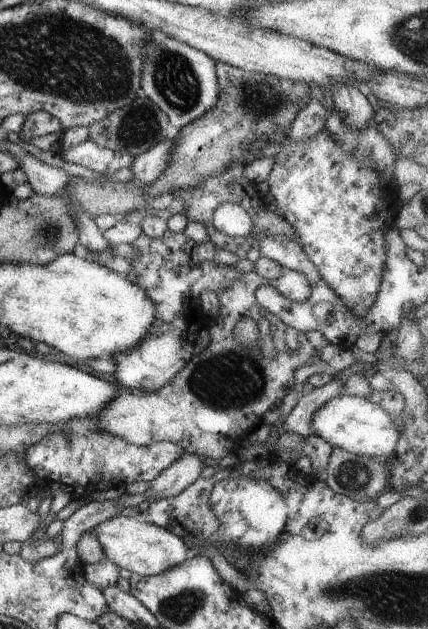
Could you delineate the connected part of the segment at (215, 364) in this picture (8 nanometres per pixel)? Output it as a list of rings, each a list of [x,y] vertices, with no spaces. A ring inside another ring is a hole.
[[[286,270],[283,276],[272,281],[261,278],[261,275],[255,271],[243,273],[230,287],[216,292],[220,300],[220,311],[216,318],[208,323],[210,341],[207,348],[199,354],[194,354],[185,368],[177,373],[168,385],[161,387],[157,392],[145,393],[120,389],[113,400],[106,404],[98,414],[97,422],[100,428],[138,447],[146,447],[159,441],[169,441],[180,446],[185,453],[200,454],[209,456],[209,458],[219,458],[219,460],[234,451],[250,432],[263,423],[263,414],[267,410],[278,407],[283,398],[294,389],[296,384],[293,372],[295,369],[315,364],[320,360],[319,353],[312,347],[306,333],[287,326],[280,318],[261,308],[255,299],[254,292],[263,284],[273,286],[277,292],[293,302],[302,303],[312,293],[312,286],[307,277],[299,271]],[[264,315],[270,322],[270,334],[277,350],[273,360],[263,357],[259,346],[248,349],[235,338],[234,326],[238,320],[247,317],[257,322]]]

